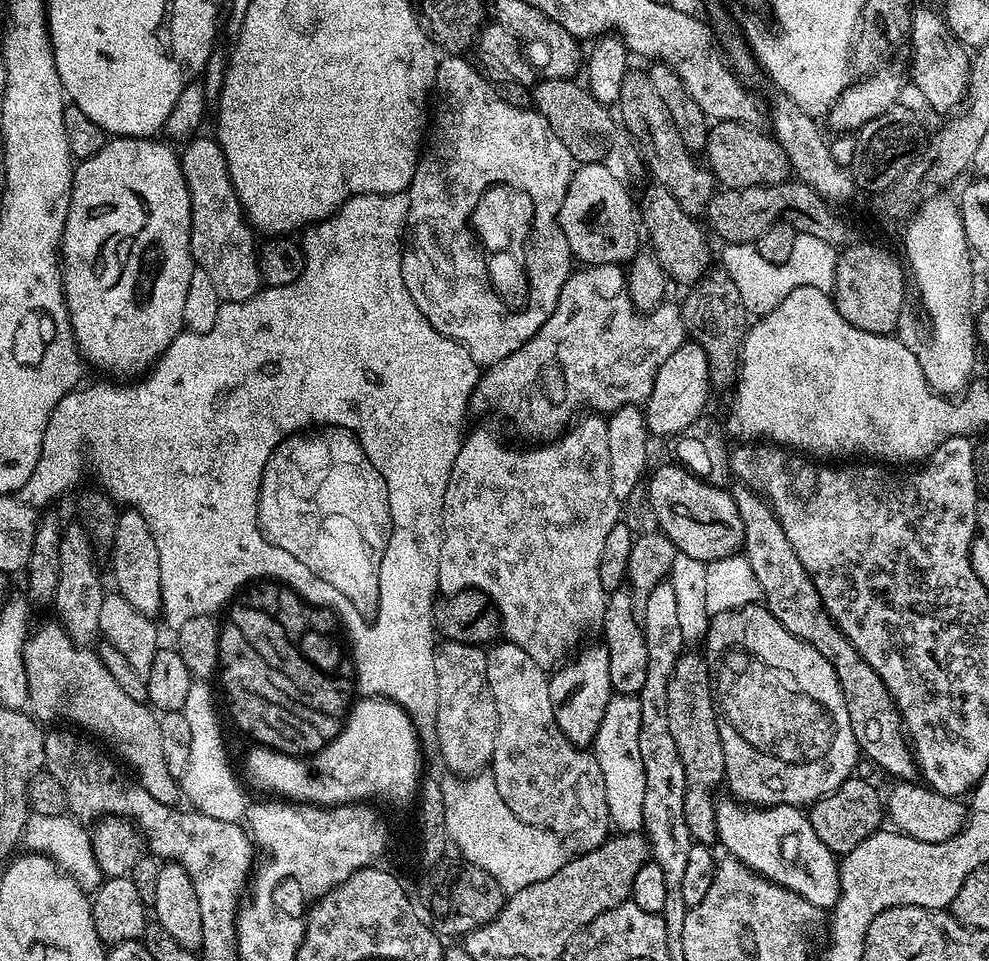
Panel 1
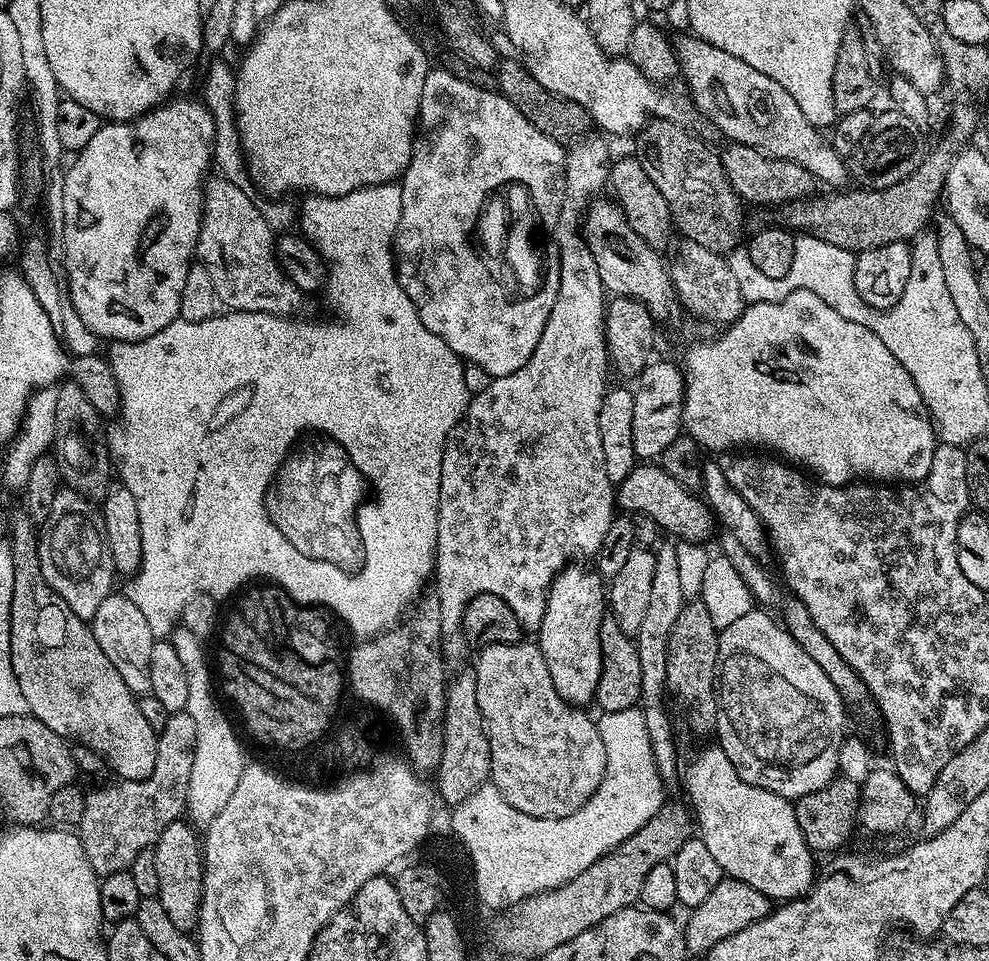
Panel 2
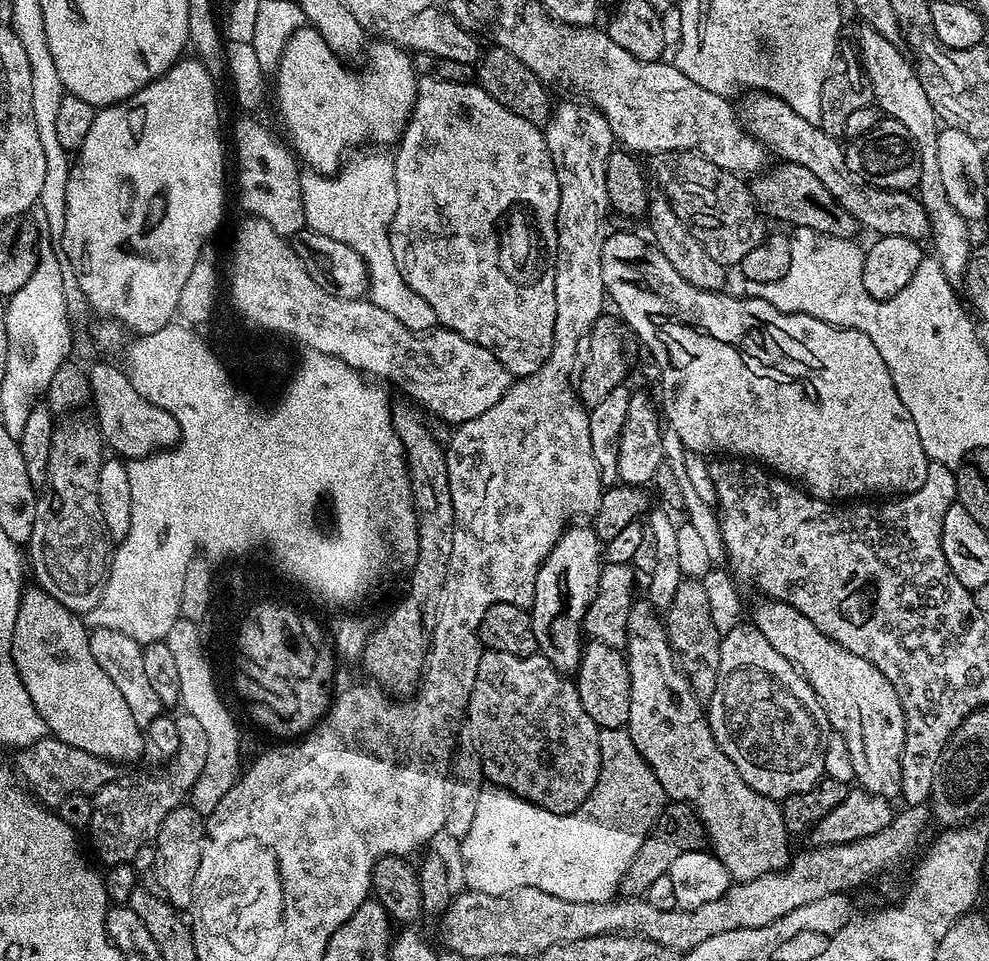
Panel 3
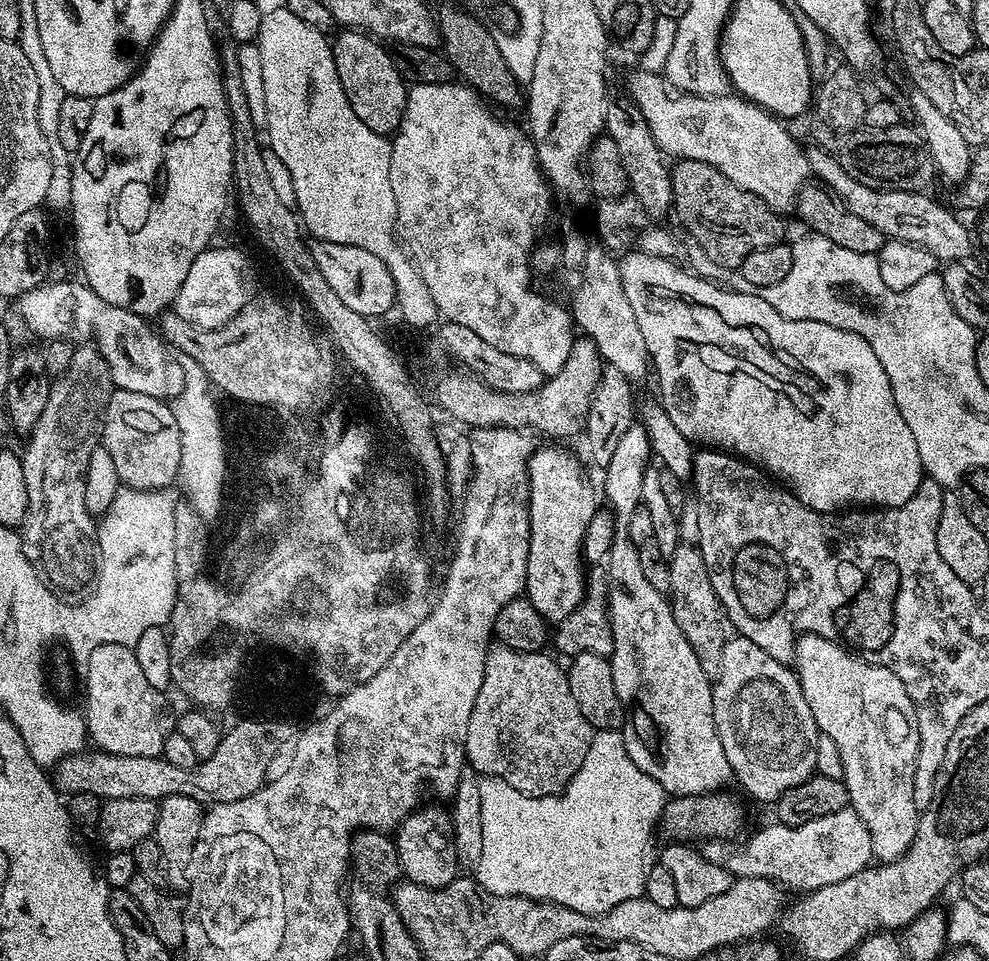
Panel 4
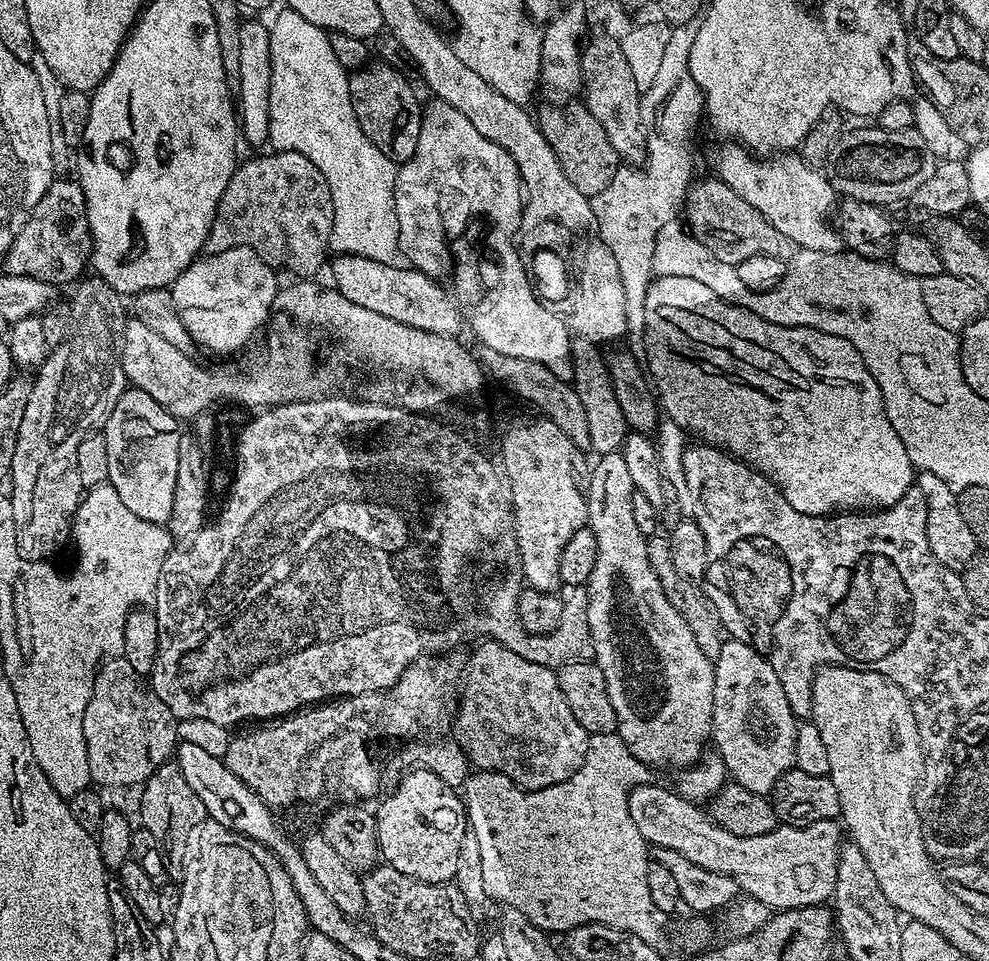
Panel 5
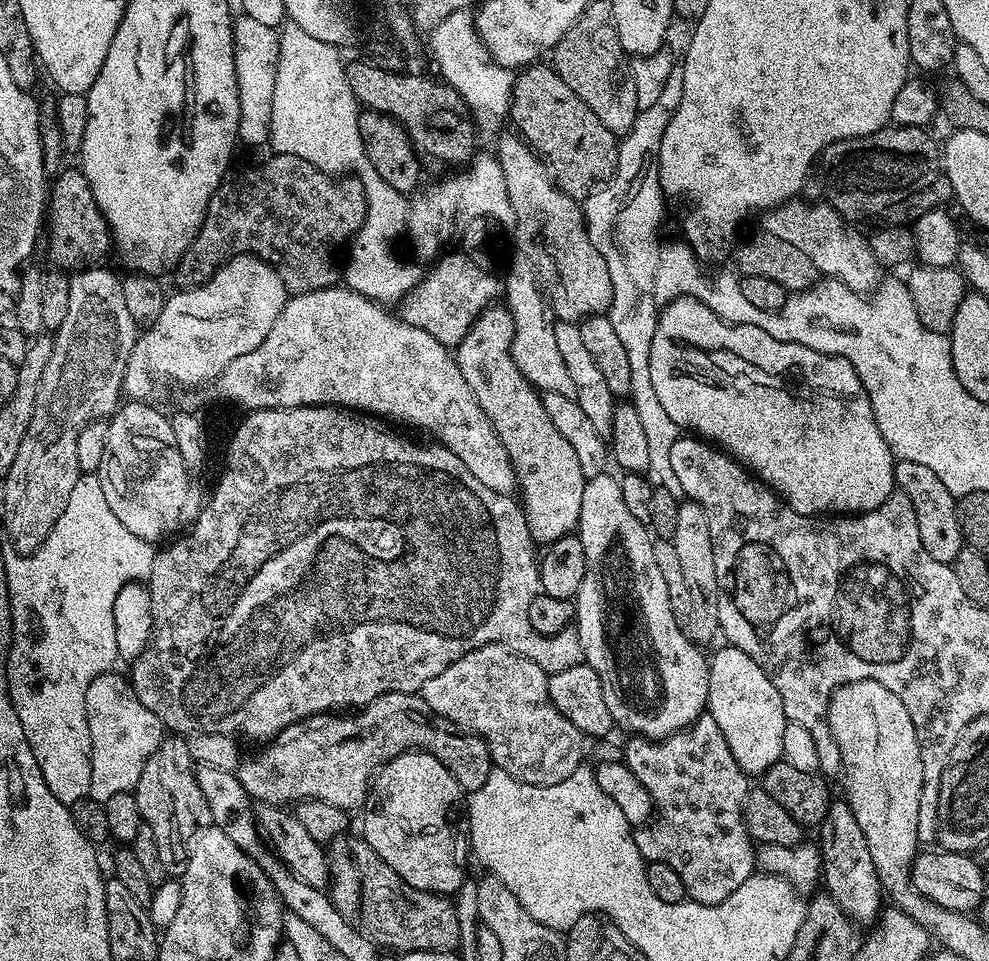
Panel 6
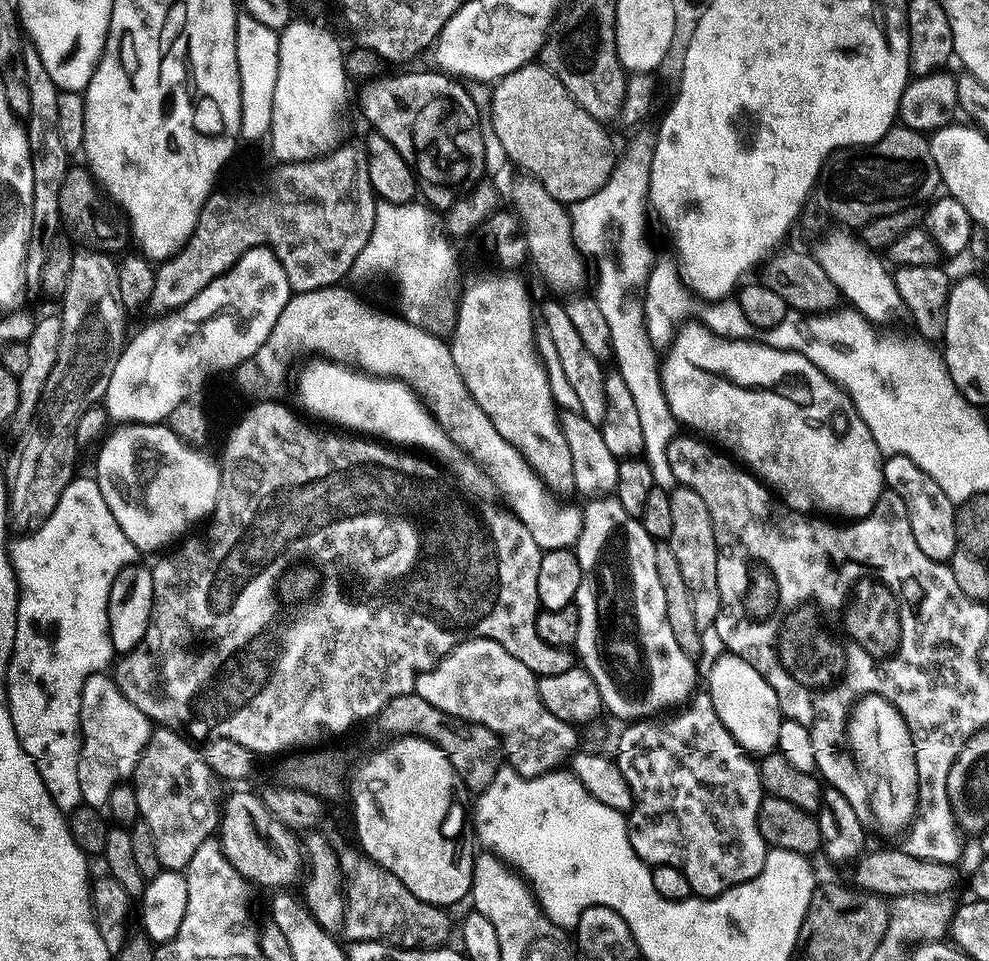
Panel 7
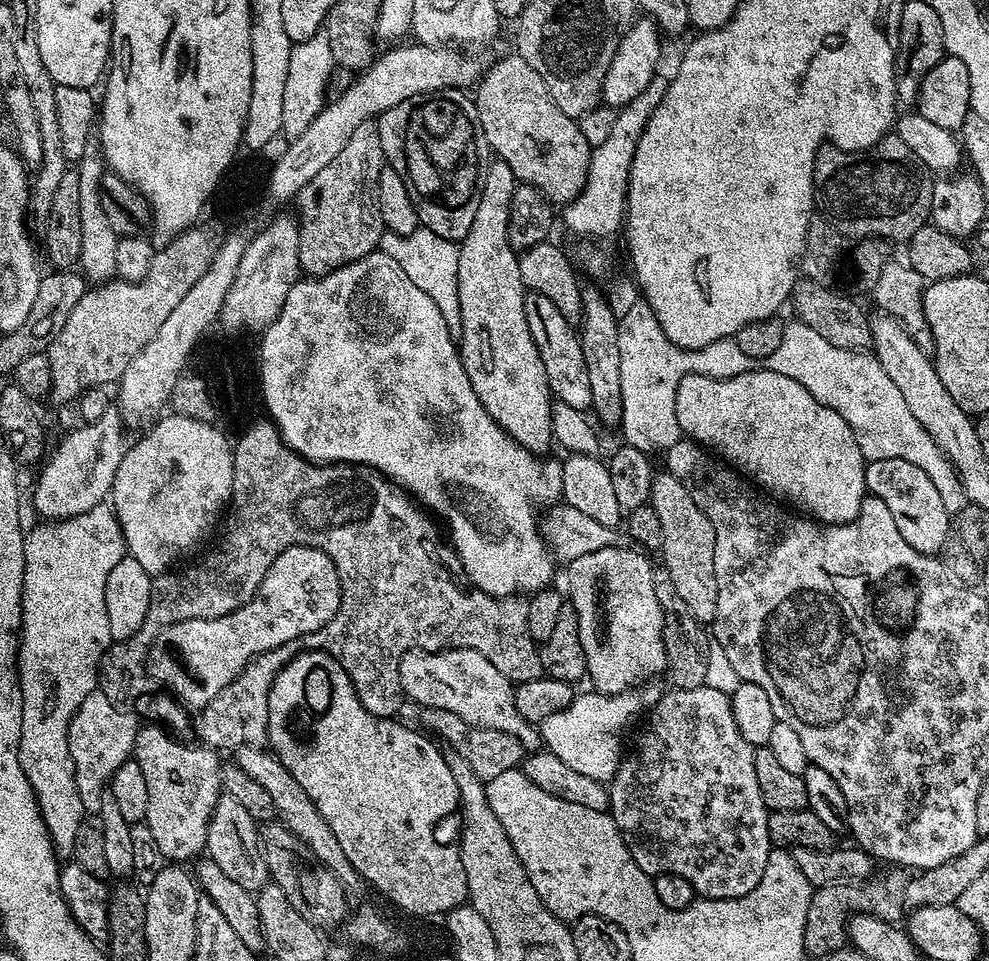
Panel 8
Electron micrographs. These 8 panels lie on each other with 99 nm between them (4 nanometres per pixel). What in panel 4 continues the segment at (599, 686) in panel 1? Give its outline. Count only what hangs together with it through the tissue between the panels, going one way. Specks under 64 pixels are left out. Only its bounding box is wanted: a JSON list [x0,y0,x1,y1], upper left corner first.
[524,447,598,625]

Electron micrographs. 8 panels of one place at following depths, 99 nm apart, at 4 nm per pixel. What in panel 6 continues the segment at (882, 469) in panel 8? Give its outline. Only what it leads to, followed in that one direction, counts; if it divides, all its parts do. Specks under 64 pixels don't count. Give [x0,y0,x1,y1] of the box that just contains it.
[895,460,966,565]

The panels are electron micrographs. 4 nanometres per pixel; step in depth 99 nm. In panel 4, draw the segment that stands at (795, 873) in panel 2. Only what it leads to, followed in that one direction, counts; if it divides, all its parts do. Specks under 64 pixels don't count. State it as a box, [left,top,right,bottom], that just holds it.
[606,534,734,796]

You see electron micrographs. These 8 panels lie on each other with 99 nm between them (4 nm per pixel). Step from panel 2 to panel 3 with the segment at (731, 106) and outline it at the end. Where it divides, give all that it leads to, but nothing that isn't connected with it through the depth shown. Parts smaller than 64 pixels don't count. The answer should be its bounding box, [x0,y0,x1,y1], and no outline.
[738,90,929,242]

